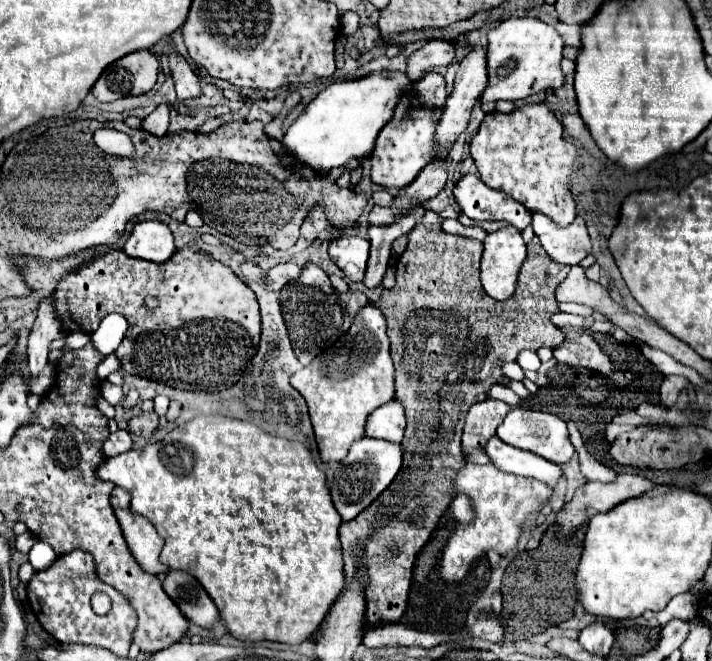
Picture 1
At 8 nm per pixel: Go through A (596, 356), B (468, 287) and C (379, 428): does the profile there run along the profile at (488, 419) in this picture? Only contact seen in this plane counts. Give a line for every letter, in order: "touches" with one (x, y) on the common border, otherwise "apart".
A: apart
B: touches (464, 421)
C: apart

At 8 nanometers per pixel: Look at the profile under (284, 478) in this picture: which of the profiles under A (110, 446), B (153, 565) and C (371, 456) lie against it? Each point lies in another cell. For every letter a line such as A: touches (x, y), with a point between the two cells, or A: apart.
A: touches (119, 453)
B: touches (157, 534)
C: touches (333, 501)

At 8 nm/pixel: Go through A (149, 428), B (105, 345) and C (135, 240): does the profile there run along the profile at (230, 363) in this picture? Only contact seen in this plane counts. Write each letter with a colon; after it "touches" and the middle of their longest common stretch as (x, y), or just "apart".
A: apart
B: touches (125, 331)
C: touches (148, 260)

